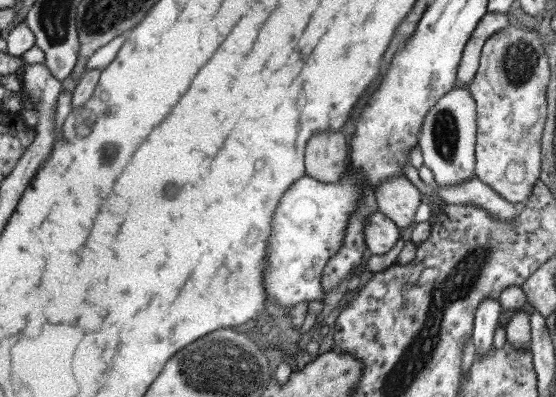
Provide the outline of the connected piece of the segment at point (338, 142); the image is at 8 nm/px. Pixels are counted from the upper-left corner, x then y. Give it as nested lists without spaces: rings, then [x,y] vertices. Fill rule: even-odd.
[[[341,130],[315,131],[315,135],[311,135],[305,143],[305,175],[323,183],[335,183],[348,167],[345,158],[347,144]]]

